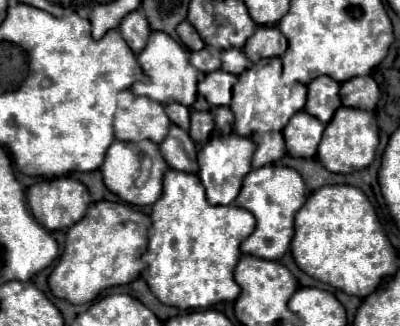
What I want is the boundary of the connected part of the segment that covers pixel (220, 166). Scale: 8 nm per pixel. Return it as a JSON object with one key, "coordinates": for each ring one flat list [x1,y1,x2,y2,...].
{"coordinates":[[218,131,212,133,208,143,198,145,198,165,200,165,198,177,204,183,206,197,212,205,230,205,236,199,236,195,240,193,240,187,242,187,242,179,252,169,250,161,252,161,254,149,256,149,256,145,252,143,252,139,240,137,236,133,222,135]]}

